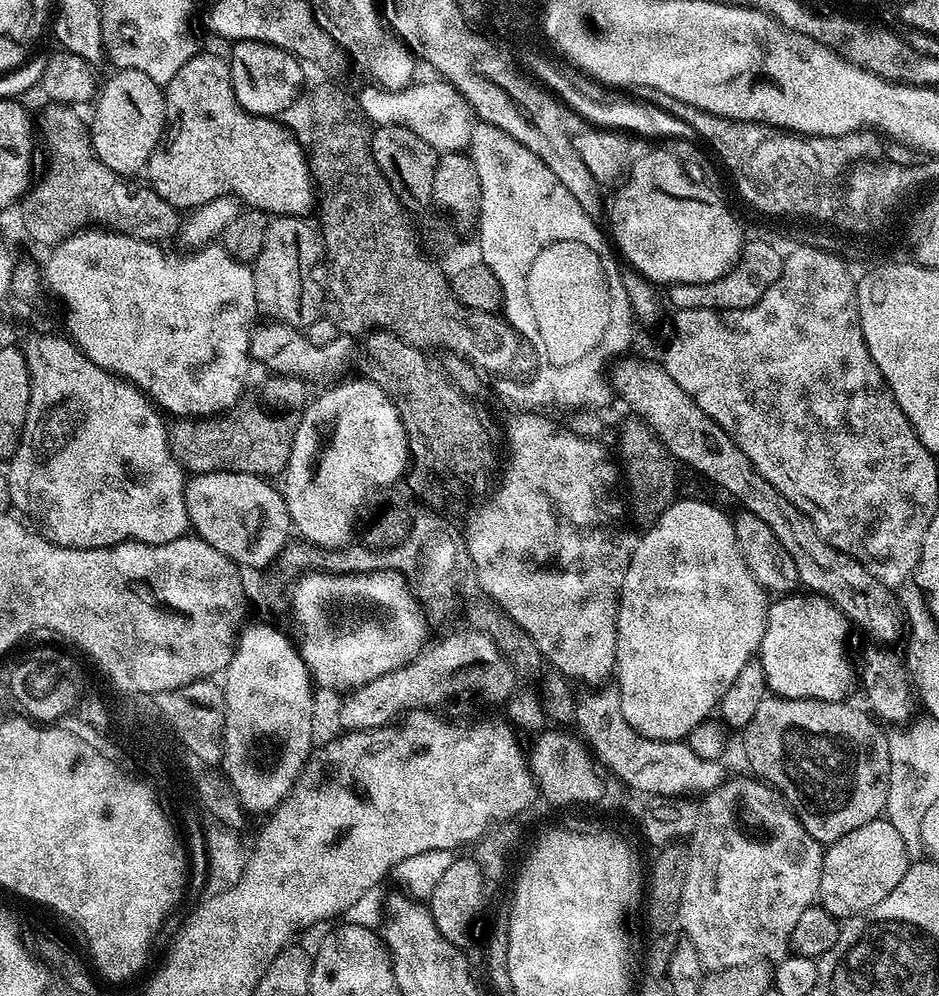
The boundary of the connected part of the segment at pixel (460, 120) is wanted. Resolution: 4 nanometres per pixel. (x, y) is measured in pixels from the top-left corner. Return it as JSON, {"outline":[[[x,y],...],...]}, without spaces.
{"outline":[[[439,78],[414,82],[400,91],[366,84],[357,100],[368,120],[376,126],[400,125],[429,142],[438,152],[457,152],[468,148],[474,116],[465,98],[451,83]]]}

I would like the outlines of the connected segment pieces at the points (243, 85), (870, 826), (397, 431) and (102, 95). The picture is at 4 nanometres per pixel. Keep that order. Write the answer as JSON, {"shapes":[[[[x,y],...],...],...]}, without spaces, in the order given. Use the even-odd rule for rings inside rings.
{"shapes":[[[[237,40],[231,48],[232,56],[227,57],[228,69],[238,102],[256,116],[279,117],[279,112],[286,111],[295,102],[304,84],[305,65],[291,52],[262,42]]],[[[881,818],[874,822],[866,822],[866,826],[858,826],[858,830],[850,830],[850,834],[838,838],[838,842],[824,848],[819,903],[831,916],[837,918],[861,916],[866,910],[878,906],[878,902],[882,902],[886,894],[890,894],[890,890],[894,890],[894,886],[902,882],[902,874],[906,874],[909,863],[902,837],[894,831],[894,826],[890,826],[888,819]]],[[[371,378],[364,380],[344,380],[333,388],[328,388],[316,401],[304,409],[294,442],[290,450],[288,464],[284,467],[279,492],[284,496],[292,527],[301,532],[303,539],[320,548],[347,548],[353,543],[352,523],[356,511],[364,504],[364,499],[375,488],[387,489],[394,482],[396,473],[404,464],[405,436],[399,424],[400,412],[396,401],[386,395]]],[[[121,68],[113,71],[108,82],[95,97],[96,113],[90,116],[92,149],[97,158],[119,176],[132,178],[135,172],[143,173],[148,159],[161,147],[166,136],[164,114],[164,88],[142,70]]]]}

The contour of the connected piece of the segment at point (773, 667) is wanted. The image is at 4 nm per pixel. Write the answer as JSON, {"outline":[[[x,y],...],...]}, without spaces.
{"outline":[[[784,594],[779,598],[773,599],[768,606],[768,621],[766,622],[766,630],[762,634],[762,642],[760,643],[760,650],[758,653],[758,659],[762,670],[766,674],[766,682],[768,683],[769,693],[777,696],[785,696],[791,700],[838,700],[843,701],[844,696],[852,688],[852,680],[854,684],[854,664],[848,661],[848,652],[844,649],[844,638],[848,634],[848,628],[850,629],[850,621],[848,617],[840,613],[840,609],[832,603],[831,600],[817,596],[815,594]]]}

